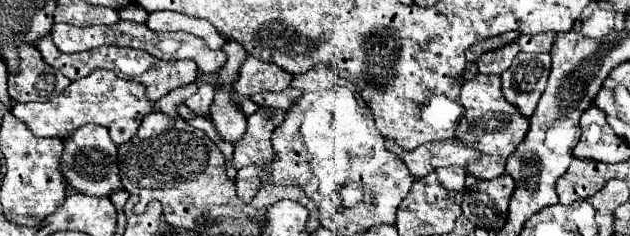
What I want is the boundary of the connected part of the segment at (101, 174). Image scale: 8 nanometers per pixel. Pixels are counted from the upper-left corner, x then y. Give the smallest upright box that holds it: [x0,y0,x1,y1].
[60,124,122,196]

